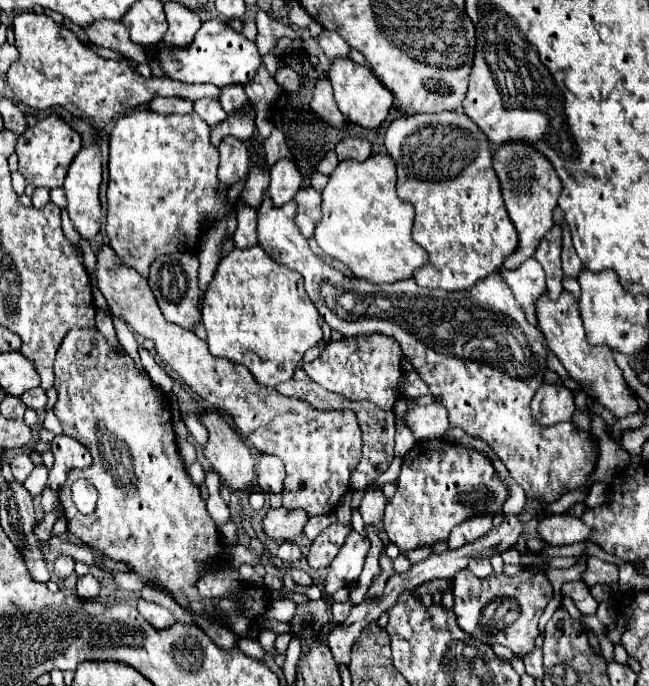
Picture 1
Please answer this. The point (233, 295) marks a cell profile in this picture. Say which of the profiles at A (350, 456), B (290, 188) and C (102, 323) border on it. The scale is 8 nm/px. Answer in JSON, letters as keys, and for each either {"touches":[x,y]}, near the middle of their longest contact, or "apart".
{"A":{"touches":[240,364]},"B":"apart","C":"apart"}

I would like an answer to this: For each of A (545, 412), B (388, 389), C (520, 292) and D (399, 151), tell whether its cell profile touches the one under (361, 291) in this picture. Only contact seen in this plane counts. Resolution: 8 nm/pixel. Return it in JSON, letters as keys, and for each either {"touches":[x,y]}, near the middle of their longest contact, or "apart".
{"A":{"touches":[533,418]},"B":{"touches":[381,333]},"C":{"touches":[517,300]},"D":{"touches":[452,290]}}

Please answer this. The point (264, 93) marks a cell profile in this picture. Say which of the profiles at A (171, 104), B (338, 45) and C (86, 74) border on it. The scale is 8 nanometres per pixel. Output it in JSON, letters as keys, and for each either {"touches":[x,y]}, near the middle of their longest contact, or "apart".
{"A":"apart","B":"apart","C":"apart"}

